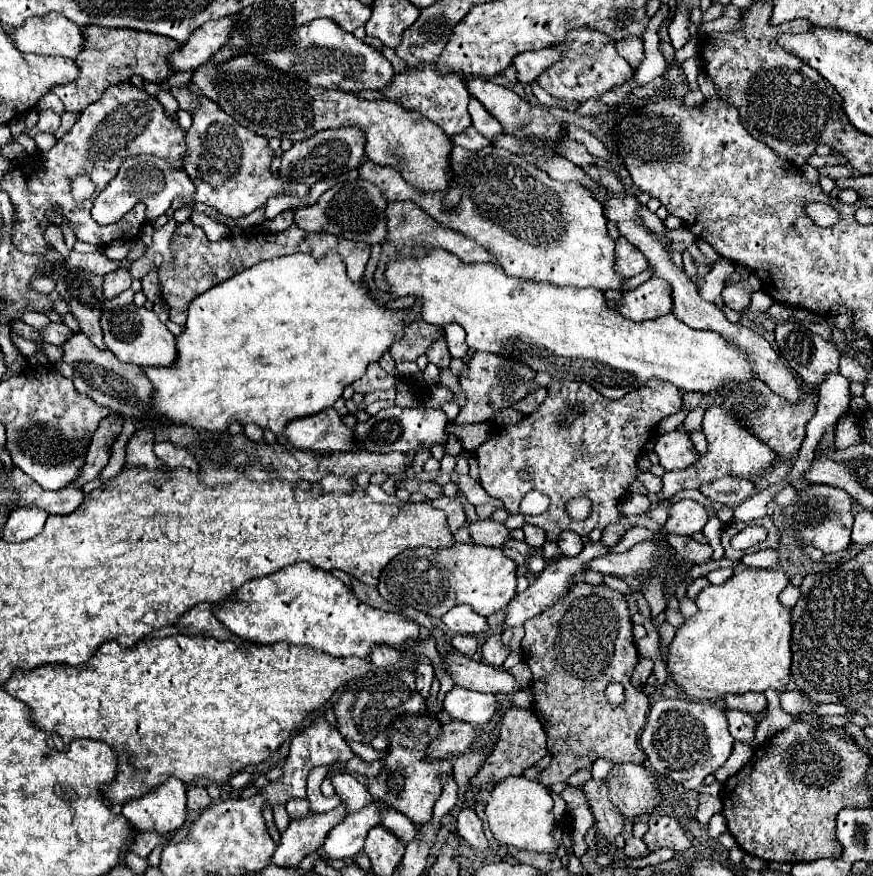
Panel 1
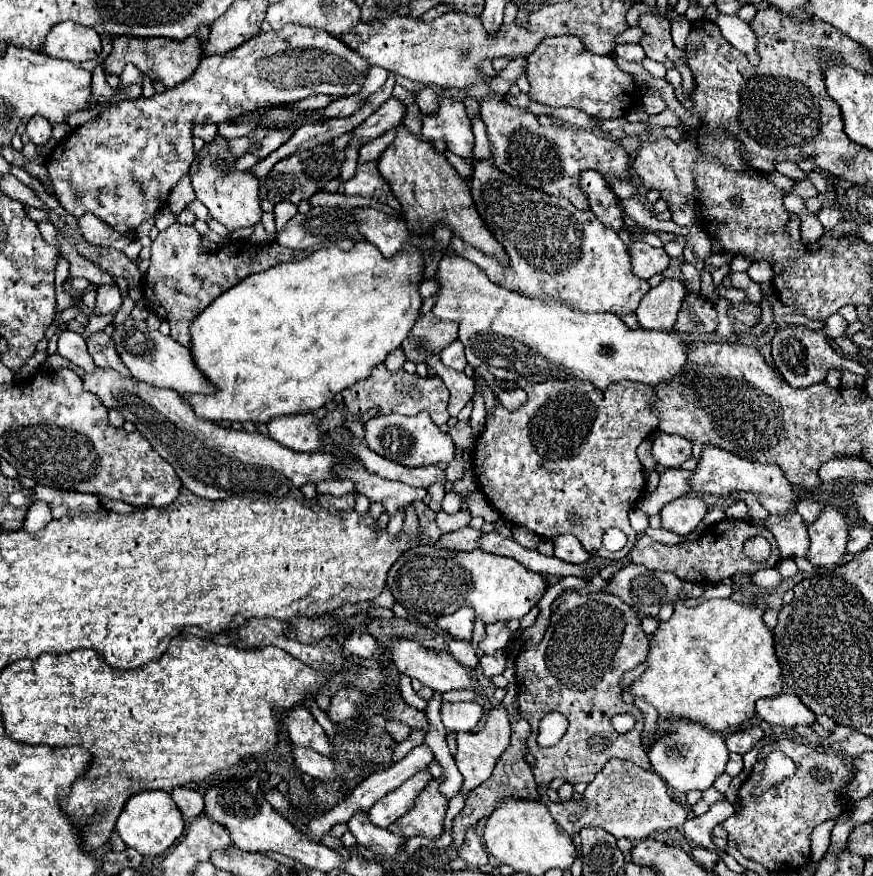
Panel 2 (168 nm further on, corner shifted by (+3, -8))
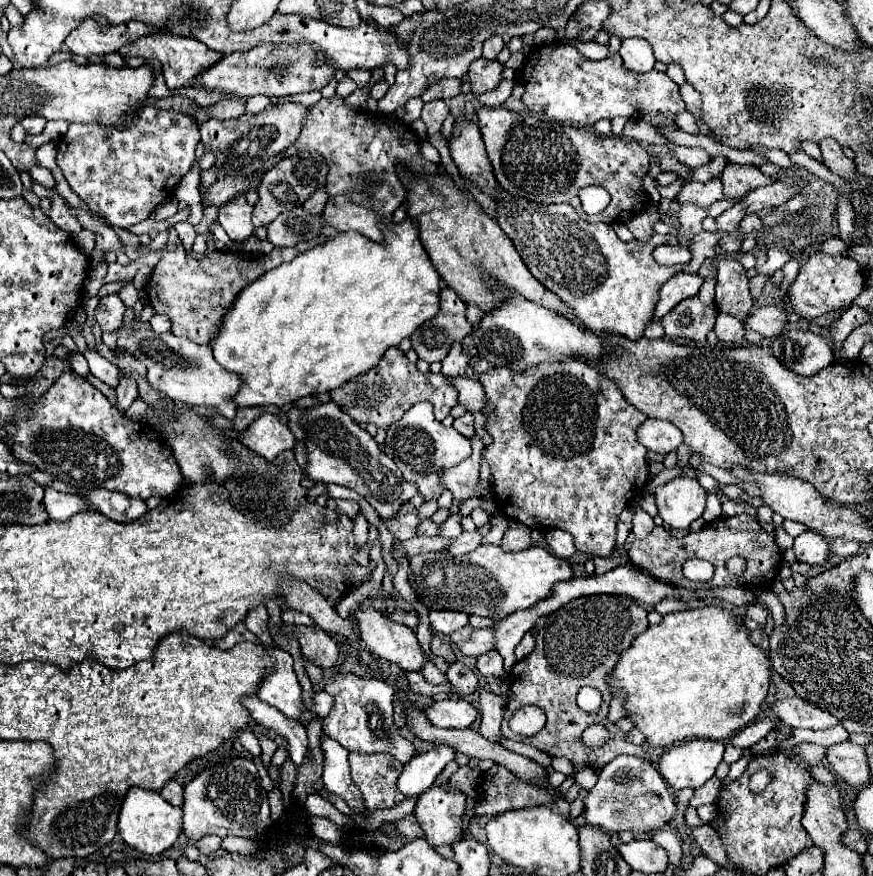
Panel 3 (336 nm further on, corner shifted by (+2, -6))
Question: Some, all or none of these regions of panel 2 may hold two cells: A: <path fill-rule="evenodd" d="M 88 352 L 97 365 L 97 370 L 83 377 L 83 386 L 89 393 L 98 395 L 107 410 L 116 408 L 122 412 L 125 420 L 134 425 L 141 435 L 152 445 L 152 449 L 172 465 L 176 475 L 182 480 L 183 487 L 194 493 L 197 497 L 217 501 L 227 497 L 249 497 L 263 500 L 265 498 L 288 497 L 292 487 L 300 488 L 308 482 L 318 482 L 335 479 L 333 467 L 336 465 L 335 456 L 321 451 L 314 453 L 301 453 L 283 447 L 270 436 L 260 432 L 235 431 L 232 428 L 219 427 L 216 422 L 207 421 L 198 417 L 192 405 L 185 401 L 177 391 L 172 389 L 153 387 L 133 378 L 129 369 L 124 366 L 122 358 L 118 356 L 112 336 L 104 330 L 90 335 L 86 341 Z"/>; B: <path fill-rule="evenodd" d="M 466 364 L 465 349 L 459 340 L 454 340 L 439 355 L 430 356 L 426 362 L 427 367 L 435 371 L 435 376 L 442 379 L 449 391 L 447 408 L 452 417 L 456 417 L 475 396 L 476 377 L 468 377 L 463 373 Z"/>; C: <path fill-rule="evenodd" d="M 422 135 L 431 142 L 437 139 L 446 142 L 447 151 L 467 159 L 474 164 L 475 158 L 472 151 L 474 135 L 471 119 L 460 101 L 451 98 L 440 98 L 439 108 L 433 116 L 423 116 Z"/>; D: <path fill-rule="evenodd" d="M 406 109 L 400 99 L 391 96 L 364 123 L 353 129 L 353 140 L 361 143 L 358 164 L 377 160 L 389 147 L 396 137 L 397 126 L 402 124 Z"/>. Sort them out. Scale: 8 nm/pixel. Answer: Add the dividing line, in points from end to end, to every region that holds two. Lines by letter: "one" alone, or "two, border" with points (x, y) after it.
A: two, border (97, 368), (116, 370), (123, 376), (132, 378)
B: two, border (439, 355), (439, 359), (446, 366), (462, 372)
C: one
D: two, border (396, 128), (392, 127), (361, 145)

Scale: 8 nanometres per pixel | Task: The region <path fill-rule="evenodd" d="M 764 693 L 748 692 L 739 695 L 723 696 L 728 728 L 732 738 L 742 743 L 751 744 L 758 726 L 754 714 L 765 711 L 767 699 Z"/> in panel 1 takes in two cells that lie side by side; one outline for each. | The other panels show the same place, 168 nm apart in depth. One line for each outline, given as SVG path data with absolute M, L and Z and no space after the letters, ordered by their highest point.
M748 692L739 695L726 694L723 696L723 707L738 709L750 714L757 714L767 708L767 699L764 693Z
M728 709L726 710L726 716L732 738L742 743L751 744L758 726L754 714L739 711L738 709Z

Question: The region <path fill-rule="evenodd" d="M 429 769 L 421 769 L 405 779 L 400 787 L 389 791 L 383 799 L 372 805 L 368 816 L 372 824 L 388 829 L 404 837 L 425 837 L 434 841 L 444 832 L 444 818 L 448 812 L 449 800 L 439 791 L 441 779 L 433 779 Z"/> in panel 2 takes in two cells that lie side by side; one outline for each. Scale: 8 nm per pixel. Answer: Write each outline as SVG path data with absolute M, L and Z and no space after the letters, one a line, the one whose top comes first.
M427 768L417 771L412 777L405 779L400 787L389 791L383 799L374 803L367 812L370 822L377 827L387 829L395 819L410 811L420 792L426 788L428 782L433 780L428 770Z
M441 779L428 782L426 788L410 811L388 825L388 831L404 837L425 837L434 841L444 832L444 818L448 812L449 800L439 791Z

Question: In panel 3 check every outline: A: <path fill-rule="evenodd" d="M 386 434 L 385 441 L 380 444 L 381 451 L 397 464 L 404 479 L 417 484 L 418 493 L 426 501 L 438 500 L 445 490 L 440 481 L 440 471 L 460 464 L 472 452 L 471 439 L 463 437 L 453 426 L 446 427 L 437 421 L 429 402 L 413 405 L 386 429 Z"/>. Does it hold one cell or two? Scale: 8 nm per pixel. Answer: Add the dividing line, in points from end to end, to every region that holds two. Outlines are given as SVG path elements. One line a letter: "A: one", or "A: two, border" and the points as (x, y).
A: one

